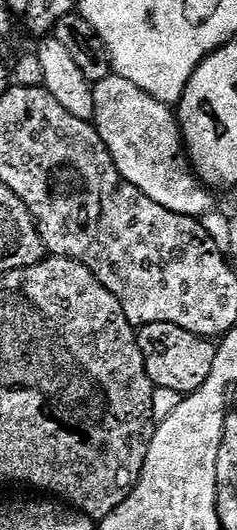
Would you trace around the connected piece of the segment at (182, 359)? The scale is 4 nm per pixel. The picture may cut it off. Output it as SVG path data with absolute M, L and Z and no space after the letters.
M171 322L142 324L136 329L136 334L137 345L143 354L145 369L154 389L162 388L188 394L199 390L210 377L217 350L217 344L210 337L183 330L183 326L175 326Z

